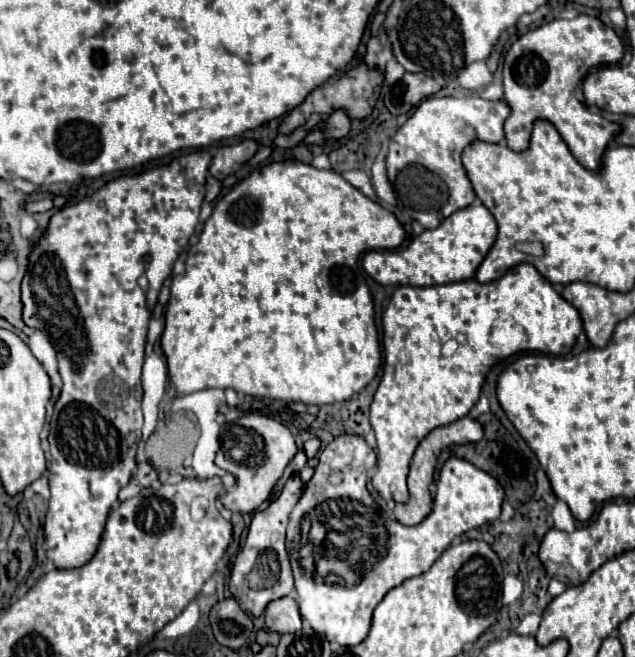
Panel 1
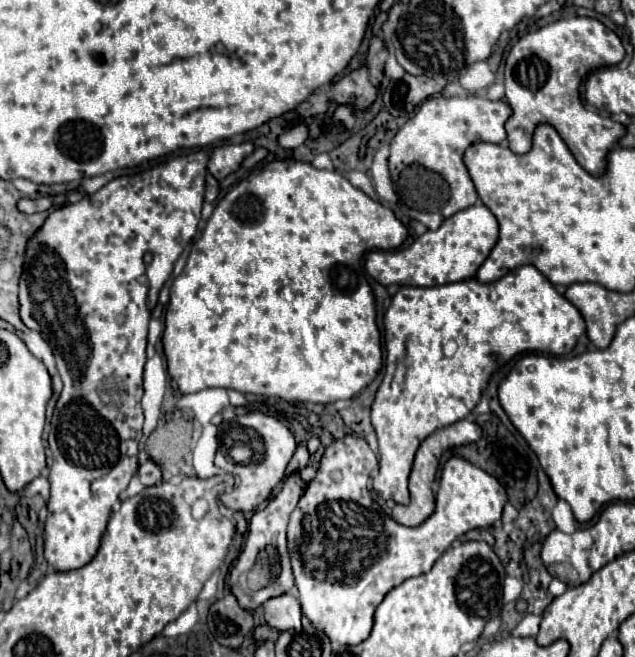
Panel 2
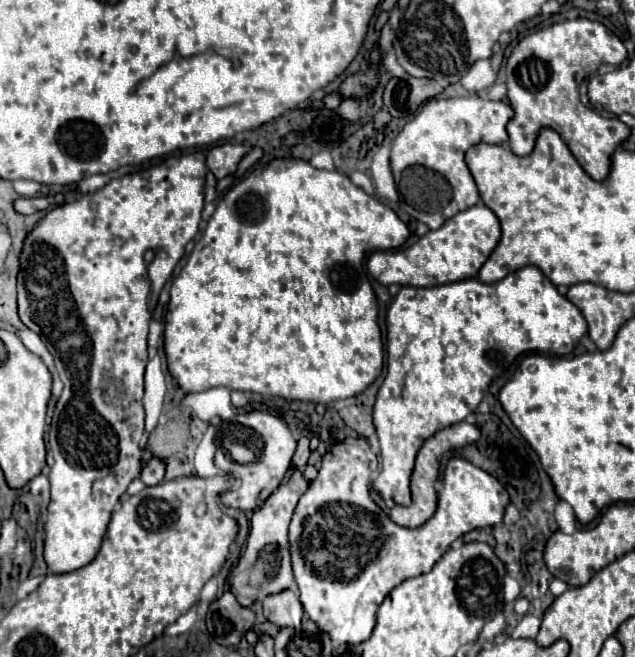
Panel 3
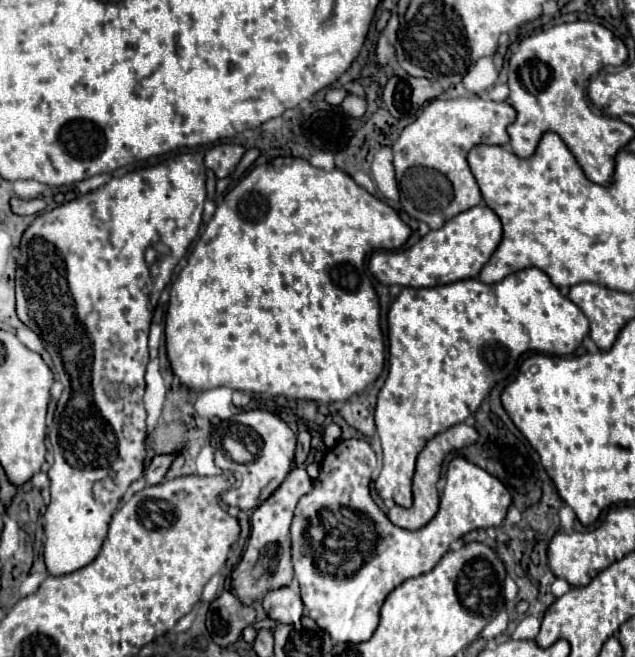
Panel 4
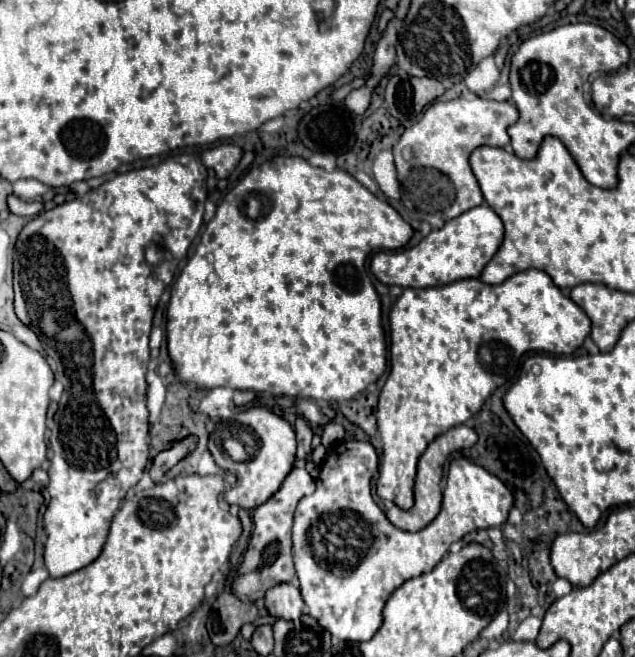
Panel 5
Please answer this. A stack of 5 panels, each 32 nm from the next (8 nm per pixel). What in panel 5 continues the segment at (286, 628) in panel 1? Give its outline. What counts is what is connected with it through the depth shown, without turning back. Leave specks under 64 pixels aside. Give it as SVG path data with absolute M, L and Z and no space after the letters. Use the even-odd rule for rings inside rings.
M278 584L276 588L270 588L266 592L264 606L268 614L280 620L296 620L298 616L302 616L304 600L300 596L300 590L292 584Z

